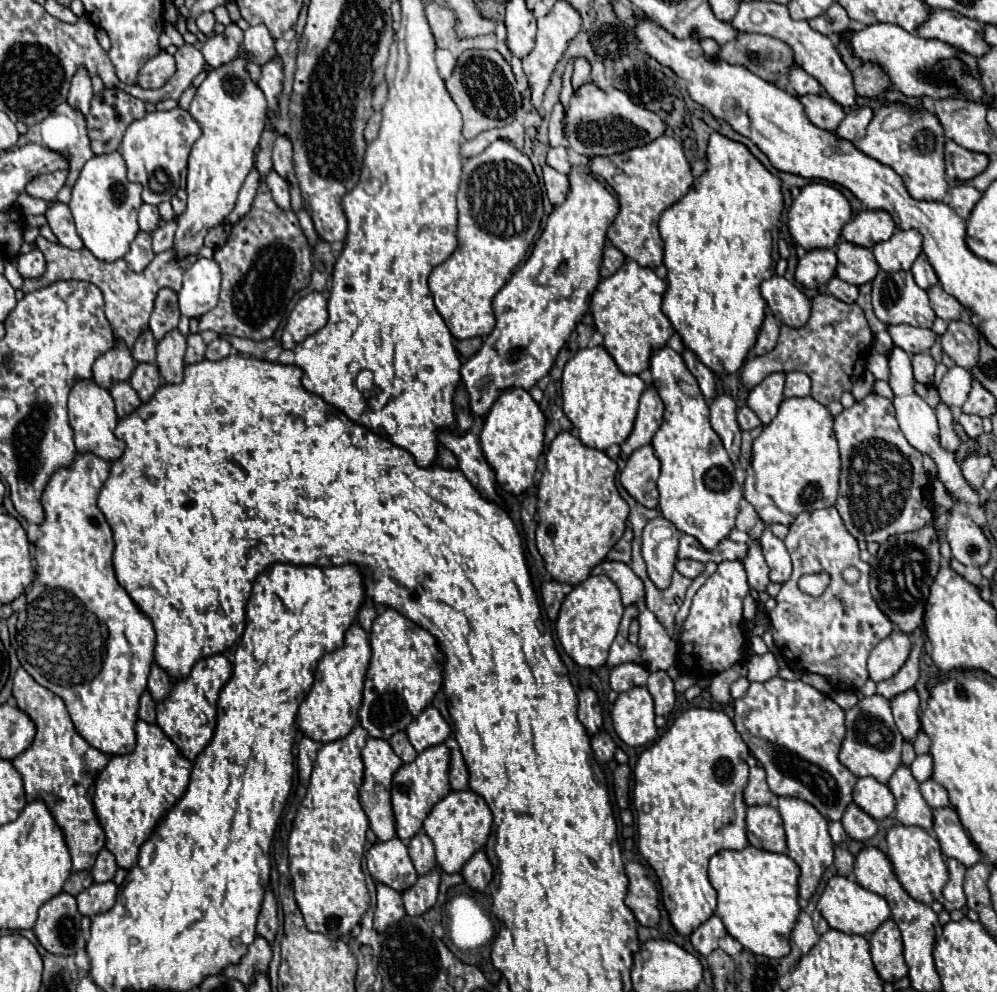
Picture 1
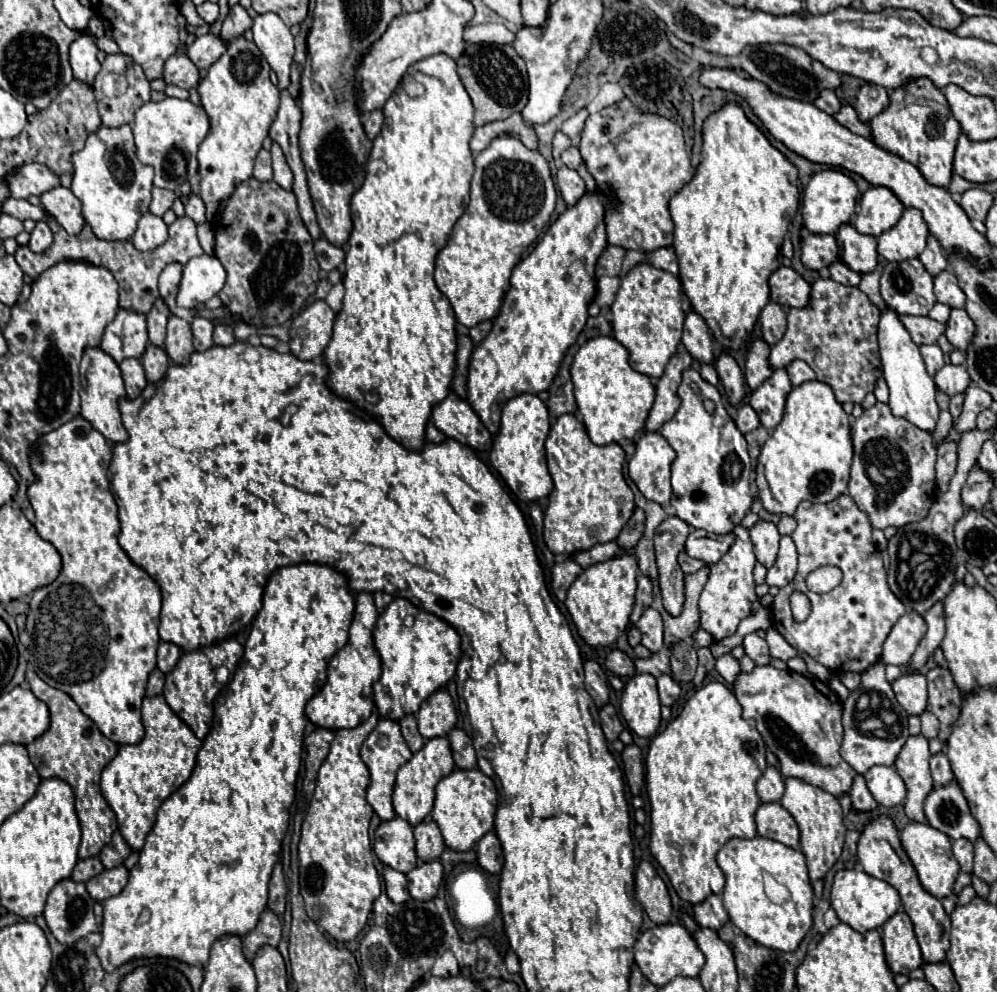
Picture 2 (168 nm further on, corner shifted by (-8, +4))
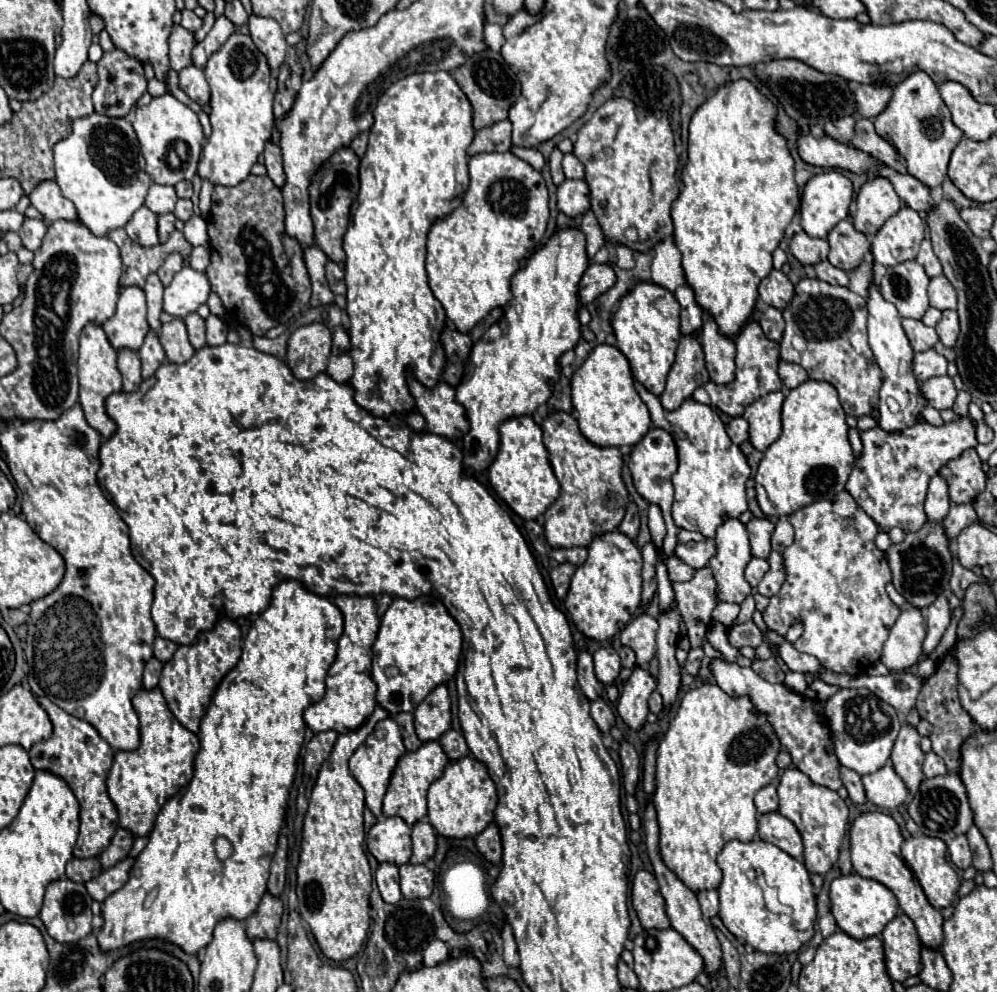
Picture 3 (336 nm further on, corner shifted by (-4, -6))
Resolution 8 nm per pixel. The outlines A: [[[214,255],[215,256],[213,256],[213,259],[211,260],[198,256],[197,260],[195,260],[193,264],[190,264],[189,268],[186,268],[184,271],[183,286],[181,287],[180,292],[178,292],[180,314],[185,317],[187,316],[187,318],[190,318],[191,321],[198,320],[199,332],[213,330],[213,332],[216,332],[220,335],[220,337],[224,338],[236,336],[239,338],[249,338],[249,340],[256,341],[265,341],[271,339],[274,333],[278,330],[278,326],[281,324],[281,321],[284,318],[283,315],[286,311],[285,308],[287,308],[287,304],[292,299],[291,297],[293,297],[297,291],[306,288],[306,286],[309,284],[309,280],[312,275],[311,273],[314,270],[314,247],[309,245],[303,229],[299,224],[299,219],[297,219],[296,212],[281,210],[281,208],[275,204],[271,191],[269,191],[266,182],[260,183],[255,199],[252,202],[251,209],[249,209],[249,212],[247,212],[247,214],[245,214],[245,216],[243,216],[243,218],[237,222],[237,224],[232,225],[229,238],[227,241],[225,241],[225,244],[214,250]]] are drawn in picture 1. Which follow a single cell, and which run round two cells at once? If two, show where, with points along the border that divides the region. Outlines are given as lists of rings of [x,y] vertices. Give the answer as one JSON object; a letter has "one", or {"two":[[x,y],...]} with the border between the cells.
{"A":{"two":[[214,258],[221,274],[219,296],[217,303],[199,320]]}}

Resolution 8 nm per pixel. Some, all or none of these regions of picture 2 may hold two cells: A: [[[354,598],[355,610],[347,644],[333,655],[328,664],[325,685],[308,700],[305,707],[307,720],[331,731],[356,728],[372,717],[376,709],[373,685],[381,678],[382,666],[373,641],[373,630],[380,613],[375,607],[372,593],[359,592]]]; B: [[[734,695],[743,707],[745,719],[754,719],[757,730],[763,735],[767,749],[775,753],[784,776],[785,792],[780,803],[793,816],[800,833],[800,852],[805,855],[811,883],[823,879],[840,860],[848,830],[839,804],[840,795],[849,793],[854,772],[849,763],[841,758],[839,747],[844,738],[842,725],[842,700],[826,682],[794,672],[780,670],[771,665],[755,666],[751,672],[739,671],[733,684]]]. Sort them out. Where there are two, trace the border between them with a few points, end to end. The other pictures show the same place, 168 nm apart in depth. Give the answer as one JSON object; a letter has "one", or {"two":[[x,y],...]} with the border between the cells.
{"A":"one","B":{"two":[[784,778],[791,776],[799,777],[832,793],[838,799]]}}

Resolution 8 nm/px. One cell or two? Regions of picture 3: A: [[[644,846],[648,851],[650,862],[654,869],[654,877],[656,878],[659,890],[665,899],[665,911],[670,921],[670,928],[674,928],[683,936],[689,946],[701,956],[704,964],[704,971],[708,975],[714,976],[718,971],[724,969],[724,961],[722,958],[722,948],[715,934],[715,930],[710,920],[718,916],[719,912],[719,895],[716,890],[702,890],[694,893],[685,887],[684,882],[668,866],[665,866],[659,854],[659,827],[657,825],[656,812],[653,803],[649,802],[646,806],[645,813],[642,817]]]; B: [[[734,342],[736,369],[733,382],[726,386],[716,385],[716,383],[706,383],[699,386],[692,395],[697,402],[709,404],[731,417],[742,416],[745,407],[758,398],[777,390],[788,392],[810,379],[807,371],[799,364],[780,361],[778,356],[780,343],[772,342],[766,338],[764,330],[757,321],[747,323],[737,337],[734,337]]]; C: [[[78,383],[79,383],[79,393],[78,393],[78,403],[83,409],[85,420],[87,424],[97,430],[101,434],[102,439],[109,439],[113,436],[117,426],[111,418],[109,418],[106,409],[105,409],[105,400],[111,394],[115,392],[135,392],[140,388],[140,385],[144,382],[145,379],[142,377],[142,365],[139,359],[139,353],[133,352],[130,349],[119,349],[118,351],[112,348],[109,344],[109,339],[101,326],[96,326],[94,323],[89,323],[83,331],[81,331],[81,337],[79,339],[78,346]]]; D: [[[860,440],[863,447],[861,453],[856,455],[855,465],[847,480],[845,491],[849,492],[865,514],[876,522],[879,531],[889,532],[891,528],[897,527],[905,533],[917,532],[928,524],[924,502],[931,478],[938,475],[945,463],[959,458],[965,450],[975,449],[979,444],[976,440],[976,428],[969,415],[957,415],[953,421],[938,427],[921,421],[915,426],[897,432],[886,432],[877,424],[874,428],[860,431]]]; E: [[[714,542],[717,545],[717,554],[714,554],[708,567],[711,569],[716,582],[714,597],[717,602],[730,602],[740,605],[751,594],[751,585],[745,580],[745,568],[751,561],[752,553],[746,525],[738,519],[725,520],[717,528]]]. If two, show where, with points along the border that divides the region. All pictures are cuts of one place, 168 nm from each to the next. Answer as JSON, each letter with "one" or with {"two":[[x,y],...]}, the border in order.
{"A":{"two":[[696,893],[700,912],[703,918],[709,921]]},"B":{"two":[[779,360],[777,373],[784,389]]},"C":{"two":[[117,351],[116,367],[120,373],[122,390]]},"D":"one","E":"one"}

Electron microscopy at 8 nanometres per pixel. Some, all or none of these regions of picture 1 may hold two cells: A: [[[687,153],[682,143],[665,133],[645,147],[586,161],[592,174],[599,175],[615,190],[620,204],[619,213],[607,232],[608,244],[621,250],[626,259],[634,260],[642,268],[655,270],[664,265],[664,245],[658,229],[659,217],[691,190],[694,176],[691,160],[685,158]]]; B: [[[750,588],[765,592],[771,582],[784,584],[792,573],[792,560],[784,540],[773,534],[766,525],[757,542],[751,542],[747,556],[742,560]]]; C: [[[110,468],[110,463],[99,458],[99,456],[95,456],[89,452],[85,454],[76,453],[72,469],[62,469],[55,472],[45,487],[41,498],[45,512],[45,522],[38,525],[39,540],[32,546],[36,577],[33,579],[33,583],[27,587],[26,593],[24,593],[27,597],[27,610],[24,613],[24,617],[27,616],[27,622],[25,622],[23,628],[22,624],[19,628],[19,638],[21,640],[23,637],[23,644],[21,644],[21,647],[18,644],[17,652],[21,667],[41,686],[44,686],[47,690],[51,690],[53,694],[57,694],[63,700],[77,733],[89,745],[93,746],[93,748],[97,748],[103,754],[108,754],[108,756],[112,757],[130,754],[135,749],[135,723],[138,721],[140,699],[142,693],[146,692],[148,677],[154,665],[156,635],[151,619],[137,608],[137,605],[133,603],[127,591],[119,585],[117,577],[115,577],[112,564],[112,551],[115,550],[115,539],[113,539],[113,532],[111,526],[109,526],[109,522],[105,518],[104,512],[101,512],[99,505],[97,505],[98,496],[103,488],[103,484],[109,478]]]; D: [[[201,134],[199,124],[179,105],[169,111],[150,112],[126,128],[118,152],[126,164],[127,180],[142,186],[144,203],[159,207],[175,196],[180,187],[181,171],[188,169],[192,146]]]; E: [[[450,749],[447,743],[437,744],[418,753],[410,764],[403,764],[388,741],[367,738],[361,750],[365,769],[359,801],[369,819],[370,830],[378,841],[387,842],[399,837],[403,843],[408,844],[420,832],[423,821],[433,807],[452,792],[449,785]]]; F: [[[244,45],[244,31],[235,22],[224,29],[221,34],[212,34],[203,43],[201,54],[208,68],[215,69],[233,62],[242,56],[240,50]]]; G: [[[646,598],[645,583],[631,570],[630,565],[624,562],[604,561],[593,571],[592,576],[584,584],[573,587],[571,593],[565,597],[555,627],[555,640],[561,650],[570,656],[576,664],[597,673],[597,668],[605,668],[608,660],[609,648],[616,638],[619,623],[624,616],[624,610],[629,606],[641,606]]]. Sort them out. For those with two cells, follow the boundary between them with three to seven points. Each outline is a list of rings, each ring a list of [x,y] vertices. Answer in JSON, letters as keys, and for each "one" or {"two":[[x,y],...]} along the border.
{"A":"one","B":{"two":[[757,542],[769,571],[768,578],[771,581]]},"C":"one","D":"one","E":{"two":[[403,764],[394,772],[390,787],[390,803],[397,836]]},"F":"one","G":{"two":[[593,574],[604,573],[615,584],[620,594],[621,603],[626,608]]}}

